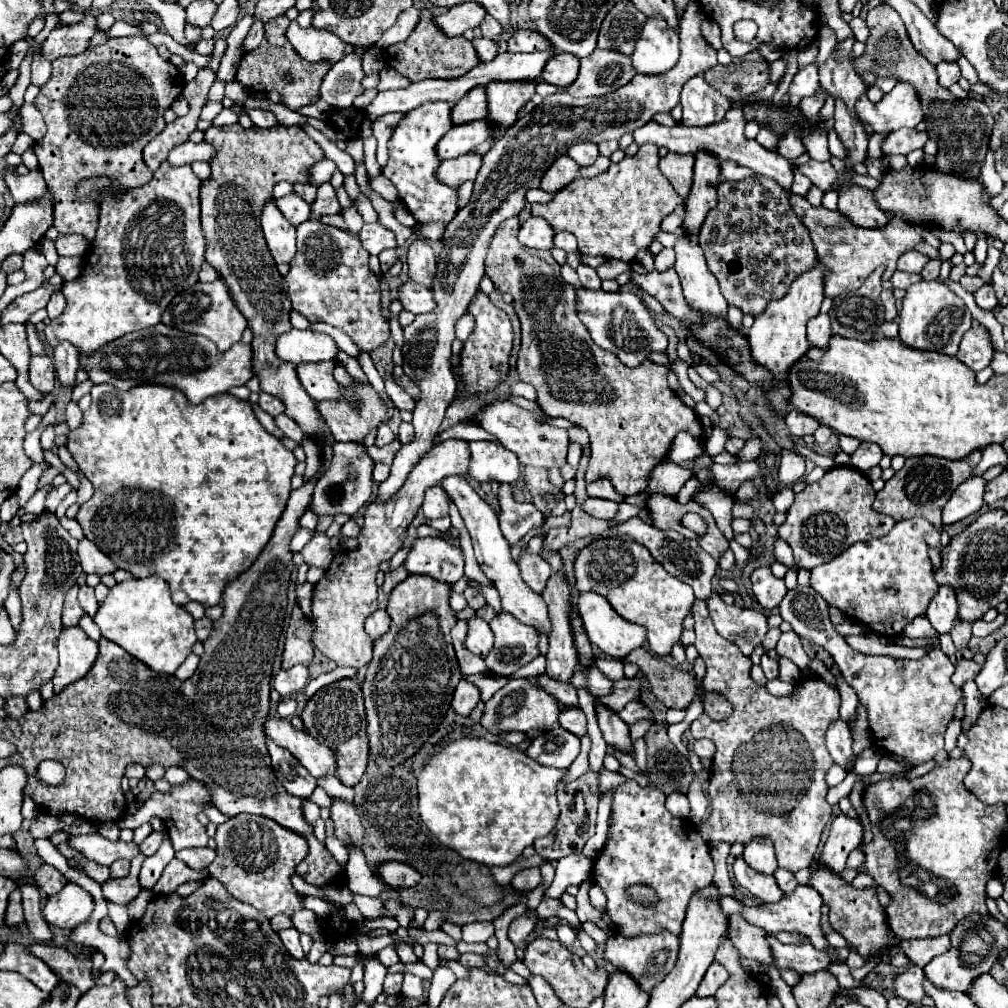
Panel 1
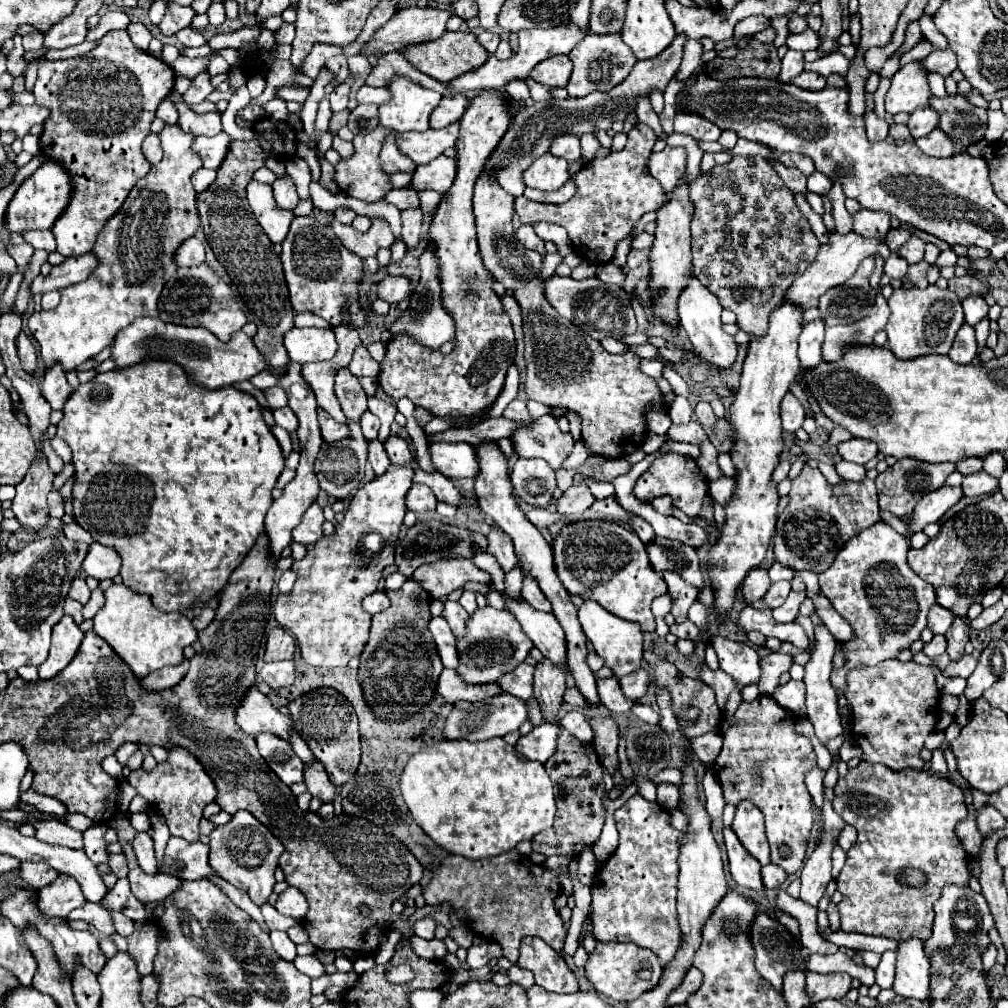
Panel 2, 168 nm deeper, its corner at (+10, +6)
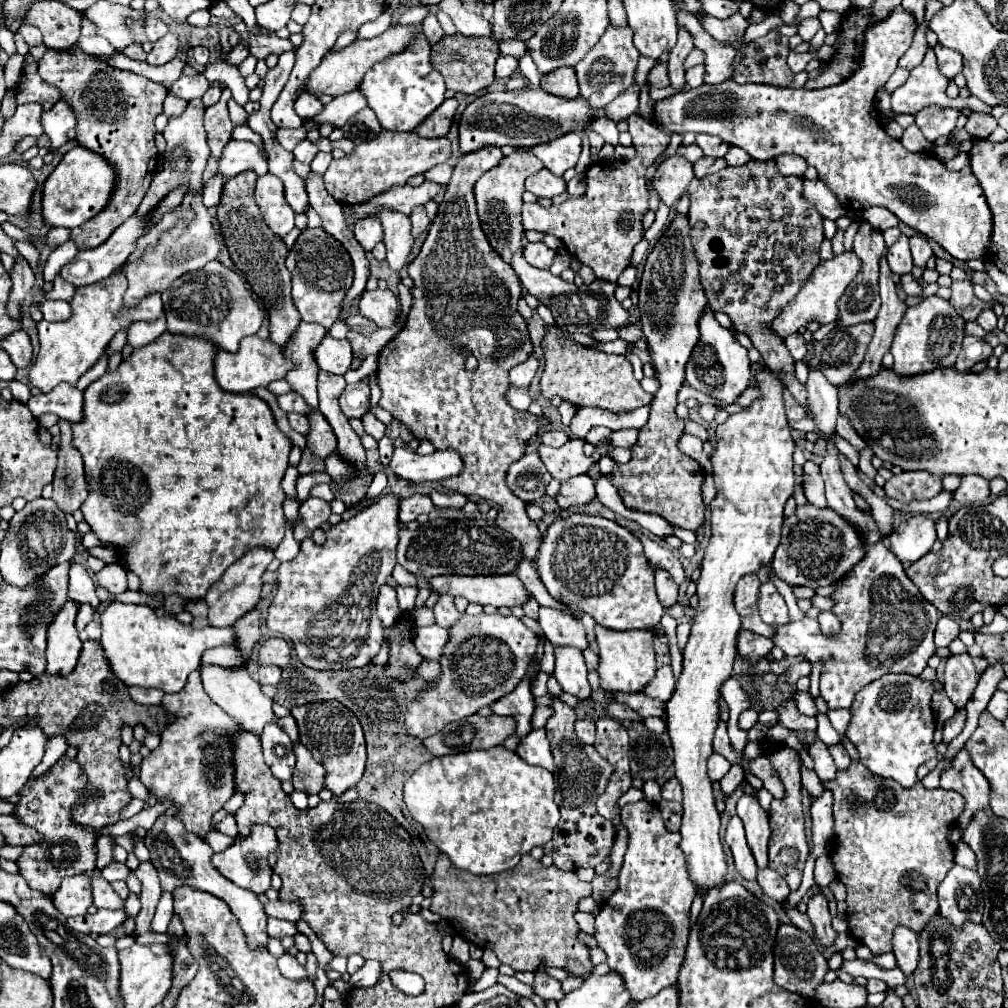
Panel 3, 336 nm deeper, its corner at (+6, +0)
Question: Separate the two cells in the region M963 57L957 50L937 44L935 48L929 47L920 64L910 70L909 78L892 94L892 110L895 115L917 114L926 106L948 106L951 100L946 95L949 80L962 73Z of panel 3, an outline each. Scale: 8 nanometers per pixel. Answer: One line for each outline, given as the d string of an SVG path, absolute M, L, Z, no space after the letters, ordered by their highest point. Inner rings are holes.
M937 44L934 48L934 52L936 54L939 71L941 71L941 74L946 76L948 80L962 73L963 57L957 50L952 50L946 46Z
M929 47L920 64L910 70L909 78L892 94L895 115L917 114L926 106L948 106L946 95L949 80L941 74L933 47Z

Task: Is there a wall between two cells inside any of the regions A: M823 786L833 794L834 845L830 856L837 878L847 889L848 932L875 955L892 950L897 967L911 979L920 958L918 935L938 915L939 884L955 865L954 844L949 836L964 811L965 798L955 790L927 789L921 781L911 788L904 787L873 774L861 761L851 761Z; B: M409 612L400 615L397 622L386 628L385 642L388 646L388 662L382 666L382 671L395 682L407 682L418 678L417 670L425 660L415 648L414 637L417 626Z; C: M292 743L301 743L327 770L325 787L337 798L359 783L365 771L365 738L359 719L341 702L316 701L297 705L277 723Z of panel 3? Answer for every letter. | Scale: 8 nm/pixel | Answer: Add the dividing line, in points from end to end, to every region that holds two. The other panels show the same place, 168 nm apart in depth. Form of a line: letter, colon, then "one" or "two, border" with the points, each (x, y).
A: two, border (917, 935), (906, 926), (899, 925), (892, 933), (892, 949)
B: one
C: two, border (290, 713), (296, 723), (300, 742)

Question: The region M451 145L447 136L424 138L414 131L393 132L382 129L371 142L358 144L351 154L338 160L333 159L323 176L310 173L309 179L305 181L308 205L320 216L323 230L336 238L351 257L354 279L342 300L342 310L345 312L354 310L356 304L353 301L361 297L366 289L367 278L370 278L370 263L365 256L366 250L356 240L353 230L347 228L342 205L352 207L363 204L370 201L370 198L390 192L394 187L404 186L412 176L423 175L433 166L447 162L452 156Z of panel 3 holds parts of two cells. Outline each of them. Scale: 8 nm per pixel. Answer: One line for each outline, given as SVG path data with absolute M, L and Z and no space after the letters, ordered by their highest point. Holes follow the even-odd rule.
M382 131L364 144L358 144L351 154L329 164L324 178L325 189L341 205L356 206L379 197L391 189L404 186L409 178L423 175L437 164L447 162L451 158L452 142L447 136L424 138L416 132Z
M312 172L310 173L309 179L305 181L305 184L306 192L308 194L308 205L313 207L313 209L315 209L315 213L320 216L320 222L323 230L331 234L333 238L336 238L351 257L354 269L354 279L351 288L349 288L347 295L344 295L344 299L342 300L342 310L345 312L353 311L356 306L353 301L362 296L364 290L366 289L368 281L367 278L370 278L370 263L367 261L367 256L365 256L366 250L360 246L359 242L356 240L353 230L347 228L343 215L344 209L342 205L333 198L333 196L330 196L327 189L325 189L324 178L321 175Z

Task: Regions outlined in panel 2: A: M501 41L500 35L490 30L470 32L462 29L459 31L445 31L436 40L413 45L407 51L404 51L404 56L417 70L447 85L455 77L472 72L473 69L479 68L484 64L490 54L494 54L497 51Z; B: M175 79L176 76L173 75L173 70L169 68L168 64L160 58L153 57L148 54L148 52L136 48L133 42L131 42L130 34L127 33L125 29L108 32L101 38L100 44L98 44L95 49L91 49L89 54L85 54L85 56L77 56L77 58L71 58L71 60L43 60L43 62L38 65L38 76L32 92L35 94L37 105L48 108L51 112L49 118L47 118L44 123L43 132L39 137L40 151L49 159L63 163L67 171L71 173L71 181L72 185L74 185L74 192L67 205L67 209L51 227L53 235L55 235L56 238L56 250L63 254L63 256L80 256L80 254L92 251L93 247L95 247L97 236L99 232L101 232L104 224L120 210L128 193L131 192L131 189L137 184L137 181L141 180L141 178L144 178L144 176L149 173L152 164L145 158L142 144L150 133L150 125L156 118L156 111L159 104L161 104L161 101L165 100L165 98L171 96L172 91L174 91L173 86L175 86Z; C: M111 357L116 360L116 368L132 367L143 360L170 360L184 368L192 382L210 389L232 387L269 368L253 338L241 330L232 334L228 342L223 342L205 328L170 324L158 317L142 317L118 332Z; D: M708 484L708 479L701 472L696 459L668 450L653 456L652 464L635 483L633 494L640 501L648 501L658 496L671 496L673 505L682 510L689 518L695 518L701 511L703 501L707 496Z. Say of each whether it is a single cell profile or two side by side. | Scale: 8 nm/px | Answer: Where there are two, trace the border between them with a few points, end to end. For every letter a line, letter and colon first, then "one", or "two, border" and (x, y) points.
A: two, border (477, 31), (475, 39), (489, 55)
B: one
C: one
D: one

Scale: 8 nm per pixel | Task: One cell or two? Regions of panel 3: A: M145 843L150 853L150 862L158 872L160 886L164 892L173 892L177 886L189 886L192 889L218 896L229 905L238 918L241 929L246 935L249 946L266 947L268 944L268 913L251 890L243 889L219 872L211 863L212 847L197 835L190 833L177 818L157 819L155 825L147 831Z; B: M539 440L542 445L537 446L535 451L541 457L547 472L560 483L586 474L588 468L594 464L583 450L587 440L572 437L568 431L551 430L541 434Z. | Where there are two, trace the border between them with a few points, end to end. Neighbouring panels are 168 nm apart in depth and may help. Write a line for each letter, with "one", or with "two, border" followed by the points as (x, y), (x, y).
A: one
B: two, border (570, 435), (560, 446), (542, 445)

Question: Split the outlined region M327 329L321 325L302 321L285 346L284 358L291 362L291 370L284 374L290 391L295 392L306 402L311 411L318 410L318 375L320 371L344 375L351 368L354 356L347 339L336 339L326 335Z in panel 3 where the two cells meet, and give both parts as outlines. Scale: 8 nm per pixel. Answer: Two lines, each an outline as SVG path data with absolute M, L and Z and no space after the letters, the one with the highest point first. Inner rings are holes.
M302 321L285 346L284 358L291 362L291 370L284 374L290 391L306 402L311 411L318 410L319 368L312 358L312 350L326 336L327 329L321 325Z
M324 336L319 345L312 350L312 358L320 371L344 375L351 368L354 356L347 339Z

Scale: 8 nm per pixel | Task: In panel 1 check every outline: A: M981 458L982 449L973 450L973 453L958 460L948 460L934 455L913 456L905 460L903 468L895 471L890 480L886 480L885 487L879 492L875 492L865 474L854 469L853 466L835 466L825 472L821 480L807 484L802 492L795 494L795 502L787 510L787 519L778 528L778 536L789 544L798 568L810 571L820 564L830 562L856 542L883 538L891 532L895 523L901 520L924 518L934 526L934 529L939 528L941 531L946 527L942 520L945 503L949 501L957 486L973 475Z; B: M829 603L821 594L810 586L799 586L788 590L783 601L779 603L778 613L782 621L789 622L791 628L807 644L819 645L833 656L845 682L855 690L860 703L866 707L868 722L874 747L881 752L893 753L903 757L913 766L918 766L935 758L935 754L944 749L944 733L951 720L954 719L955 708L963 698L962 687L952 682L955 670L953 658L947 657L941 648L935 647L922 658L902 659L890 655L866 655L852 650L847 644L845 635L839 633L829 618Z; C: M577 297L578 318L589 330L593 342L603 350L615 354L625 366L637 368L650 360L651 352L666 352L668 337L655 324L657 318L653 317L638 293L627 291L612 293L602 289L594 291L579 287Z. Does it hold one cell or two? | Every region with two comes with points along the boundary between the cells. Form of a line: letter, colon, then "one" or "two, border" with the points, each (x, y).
A: two, border (876, 492), (871, 505), (872, 509), (878, 513), (889, 515), (896, 521)
B: one
C: one

